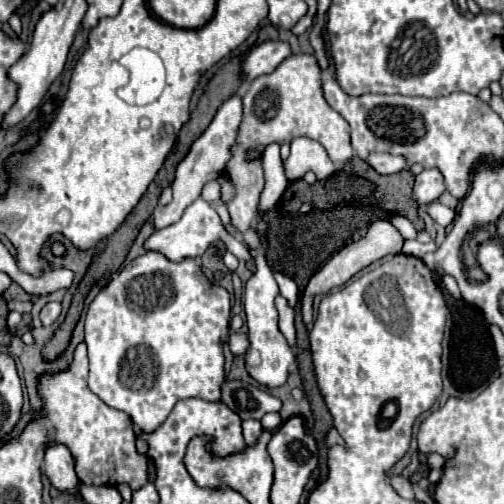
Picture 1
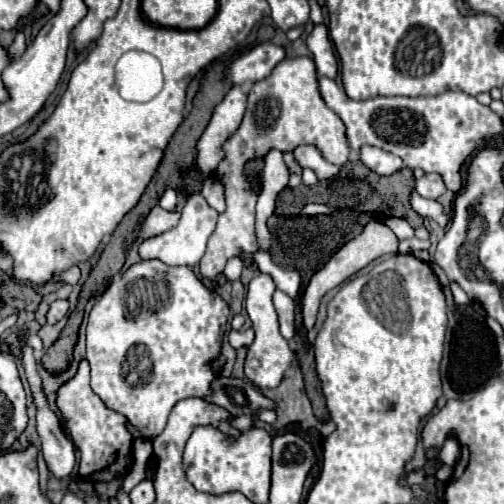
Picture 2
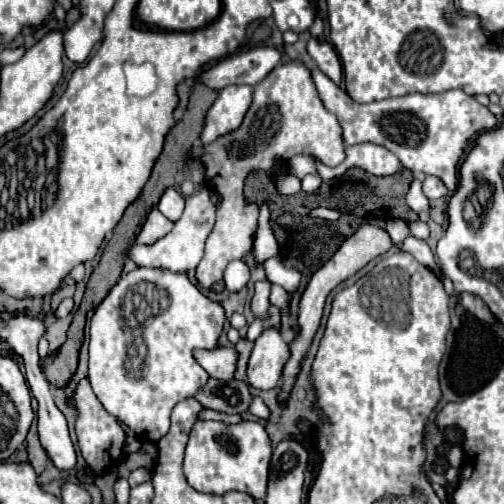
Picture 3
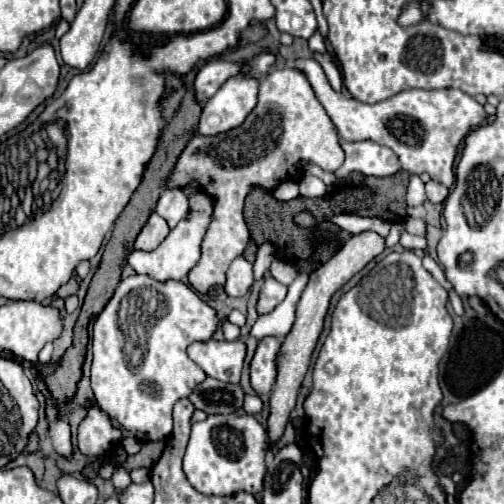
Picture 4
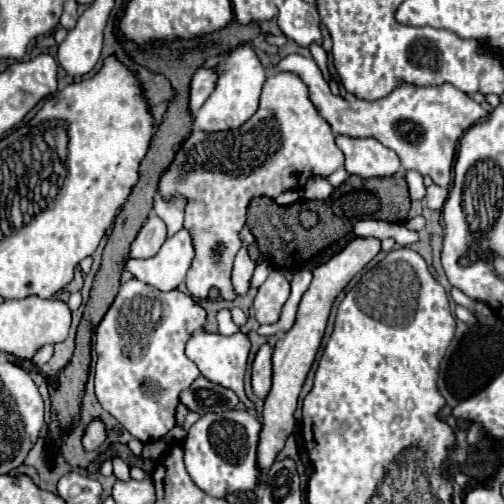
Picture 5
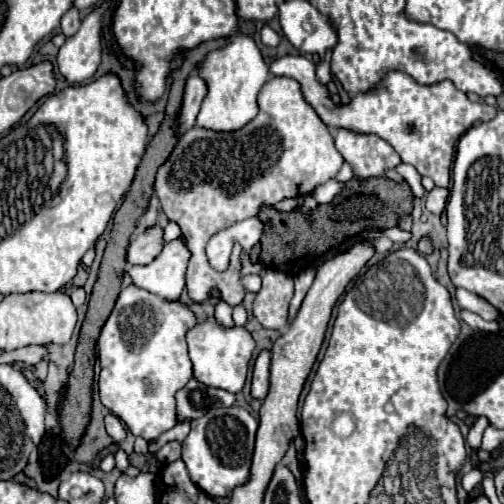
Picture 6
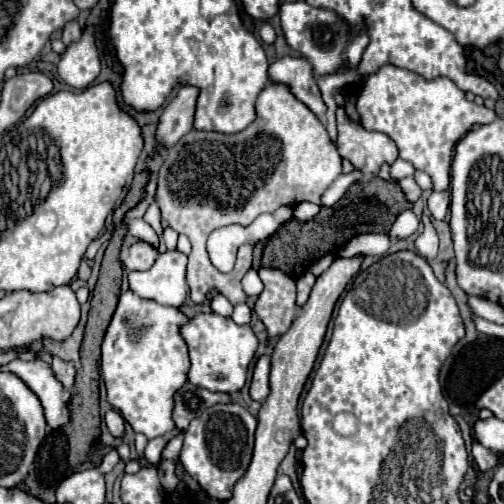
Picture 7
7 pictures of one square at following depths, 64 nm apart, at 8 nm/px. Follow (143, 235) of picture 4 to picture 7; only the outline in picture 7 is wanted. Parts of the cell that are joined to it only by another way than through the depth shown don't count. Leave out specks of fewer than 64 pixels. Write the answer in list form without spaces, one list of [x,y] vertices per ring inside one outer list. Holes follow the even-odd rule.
[[[138,240],[128,248],[128,254],[124,256],[122,264],[128,270],[148,270],[154,264],[156,256],[158,256],[158,248],[156,246],[148,244],[144,240]]]

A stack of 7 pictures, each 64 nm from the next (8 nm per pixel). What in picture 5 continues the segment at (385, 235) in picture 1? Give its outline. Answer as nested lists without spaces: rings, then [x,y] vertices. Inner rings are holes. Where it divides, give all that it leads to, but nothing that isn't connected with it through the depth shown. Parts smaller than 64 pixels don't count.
[[[354,238],[348,242],[348,246],[338,252],[334,258],[330,258],[326,264],[318,266],[312,274],[312,284],[304,292],[300,306],[298,306],[298,316],[294,326],[284,334],[282,340],[276,342],[274,346],[274,358],[272,358],[272,368],[274,368],[274,378],[272,378],[272,390],[266,396],[264,404],[264,424],[262,424],[262,434],[260,434],[260,444],[258,444],[258,464],[262,474],[268,470],[268,464],[276,458],[276,454],[284,448],[284,440],[288,434],[294,432],[294,410],[298,402],[298,394],[302,390],[302,384],[306,380],[306,374],[312,368],[314,356],[320,348],[328,314],[332,308],[334,298],[344,290],[344,286],[380,252],[380,240],[378,238]]]

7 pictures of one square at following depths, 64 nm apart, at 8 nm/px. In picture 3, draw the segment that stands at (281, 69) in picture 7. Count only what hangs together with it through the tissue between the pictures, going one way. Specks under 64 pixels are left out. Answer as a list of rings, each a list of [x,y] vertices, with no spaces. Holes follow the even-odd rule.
[[[312,68],[312,78],[326,110],[330,110],[338,118],[344,130],[342,136],[346,146],[362,142],[380,144],[394,152],[404,168],[438,176],[450,192],[458,188],[456,166],[464,156],[468,142],[480,132],[494,130],[498,126],[496,116],[486,106],[478,104],[474,96],[468,96],[462,90],[448,90],[444,94],[408,94],[402,98],[356,104],[346,94],[346,90],[336,86],[318,68]]]

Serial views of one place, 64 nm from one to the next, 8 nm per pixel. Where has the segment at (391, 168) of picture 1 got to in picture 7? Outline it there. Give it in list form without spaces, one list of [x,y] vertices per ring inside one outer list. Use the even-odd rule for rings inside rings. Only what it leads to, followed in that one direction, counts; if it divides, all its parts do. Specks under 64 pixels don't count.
[[[342,107],[336,110],[338,137],[336,148],[346,160],[354,164],[364,178],[378,176],[382,164],[394,164],[398,158],[396,144],[382,132],[368,132],[346,118]]]

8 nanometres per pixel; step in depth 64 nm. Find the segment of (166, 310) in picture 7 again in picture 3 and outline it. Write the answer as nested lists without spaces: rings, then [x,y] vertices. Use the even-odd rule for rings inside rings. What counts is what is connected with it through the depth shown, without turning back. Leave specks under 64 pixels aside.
[[[136,268],[124,274],[96,306],[90,320],[90,362],[88,378],[102,406],[132,428],[142,442],[160,440],[170,428],[170,412],[176,402],[196,396],[208,382],[208,372],[200,368],[194,350],[214,350],[226,322],[224,308],[204,296],[186,272],[170,272],[160,268]]]

